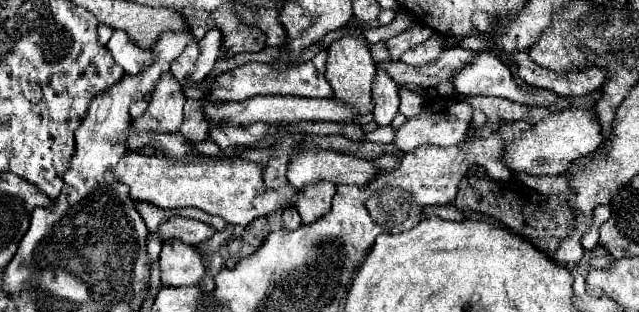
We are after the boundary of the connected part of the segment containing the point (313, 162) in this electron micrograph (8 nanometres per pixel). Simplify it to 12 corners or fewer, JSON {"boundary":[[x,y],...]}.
{"boundary":[[306,151],[288,165],[288,181],[364,185],[372,161],[336,151]]}

